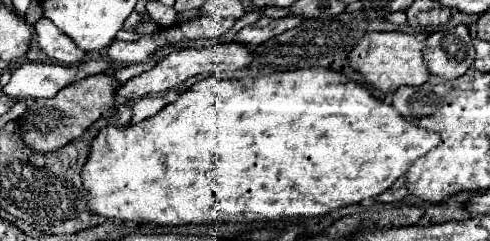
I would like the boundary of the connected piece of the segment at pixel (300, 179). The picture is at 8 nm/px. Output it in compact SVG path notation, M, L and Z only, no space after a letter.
M310 67L297 71L283 71L273 75L258 76L245 79L221 79L209 77L195 83L191 89L179 95L177 101L163 107L157 115L127 127L107 125L103 127L95 139L91 141L89 159L81 169L83 189L87 191L87 209L95 215L103 215L107 219L117 221L139 221L139 223L153 223L153 225L201 225L201 223L253 223L253 221L281 221L281 219L299 219L299 217L319 217L331 211L337 211L347 205L353 205L377 197L387 191L407 169L409 165L429 153L433 147L439 145L439 137L433 131L419 129L407 123L391 105L375 99L371 91L355 81L347 81L341 73L328 67Z

